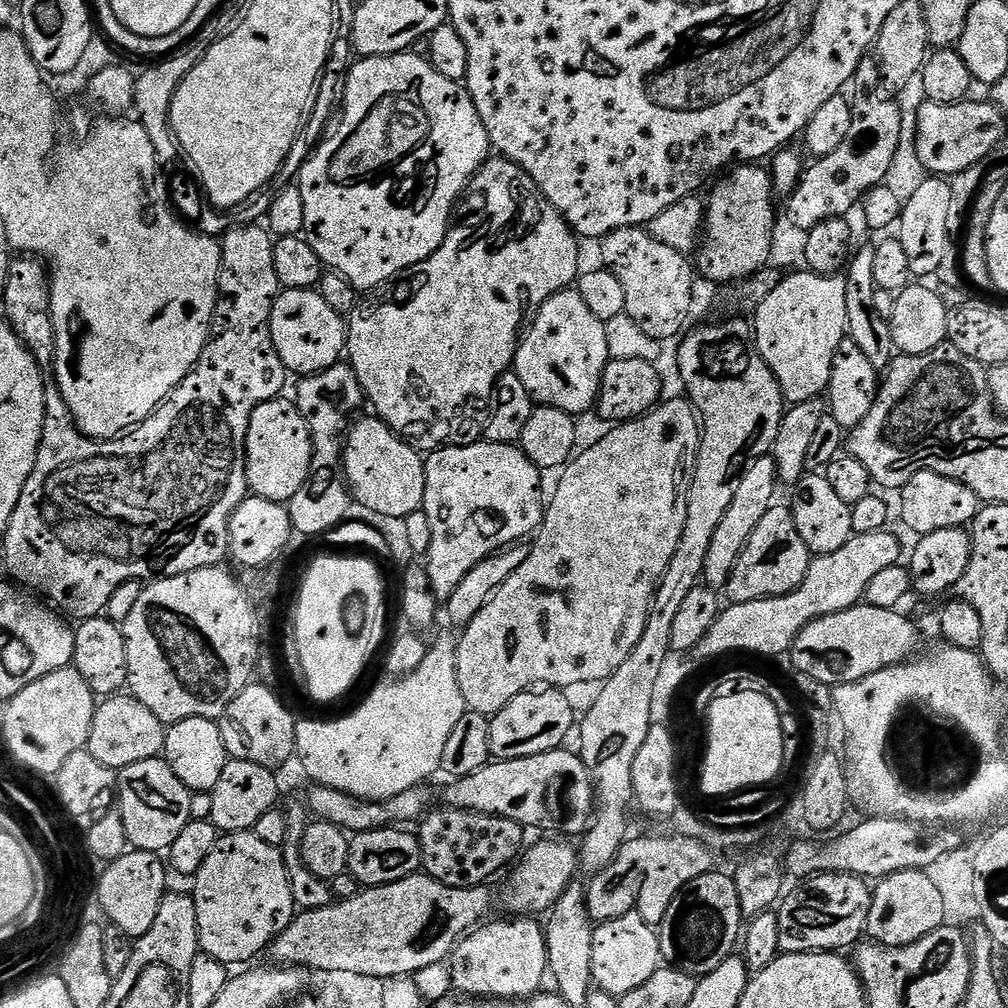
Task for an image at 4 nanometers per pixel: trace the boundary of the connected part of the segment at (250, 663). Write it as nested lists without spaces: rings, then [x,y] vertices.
[[[220,566],[199,568],[186,574],[165,576],[145,583],[142,594],[138,598],[138,603],[134,605],[134,610],[130,610],[130,618],[126,618],[122,625],[124,641],[126,642],[126,662],[128,663],[127,691],[135,696],[138,702],[142,702],[142,706],[146,706],[146,710],[150,710],[150,714],[154,714],[154,718],[158,718],[166,726],[177,724],[186,718],[216,720],[223,716],[226,706],[230,706],[230,702],[234,702],[234,698],[238,698],[238,694],[242,694],[242,690],[253,683],[256,674],[256,663],[260,657],[258,654],[260,635],[258,634],[256,609],[248,600],[239,579],[235,575],[231,576],[230,573],[223,572],[224,570]]]

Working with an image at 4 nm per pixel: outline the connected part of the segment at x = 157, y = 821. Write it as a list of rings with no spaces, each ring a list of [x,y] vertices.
[[[162,758],[134,762],[134,766],[119,769],[119,792],[118,811],[122,814],[122,826],[126,826],[126,838],[135,851],[167,853],[174,838],[182,834],[182,826],[186,826],[192,819],[192,793]]]

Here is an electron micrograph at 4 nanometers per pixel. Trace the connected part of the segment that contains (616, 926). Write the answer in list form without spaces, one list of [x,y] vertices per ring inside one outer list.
[[[639,911],[622,914],[613,920],[597,923],[593,927],[594,946],[590,946],[592,983],[599,991],[614,997],[638,990],[661,967],[660,938],[657,929],[648,924]]]

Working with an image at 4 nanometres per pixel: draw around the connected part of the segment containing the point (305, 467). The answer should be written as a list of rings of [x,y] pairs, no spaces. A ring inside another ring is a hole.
[[[284,399],[267,400],[252,411],[244,457],[249,493],[287,505],[288,500],[302,490],[302,482],[306,482],[310,474],[312,431],[306,426],[306,418],[302,418],[295,399]]]

